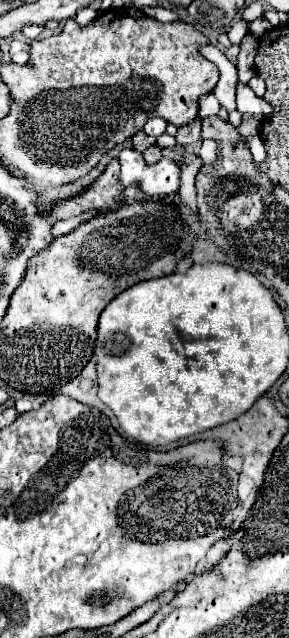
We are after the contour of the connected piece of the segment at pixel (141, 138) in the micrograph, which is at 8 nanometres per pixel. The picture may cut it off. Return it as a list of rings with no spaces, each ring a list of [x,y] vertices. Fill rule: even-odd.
[[[140,130],[140,132],[136,132],[134,136],[132,136],[132,146],[136,148],[136,152],[144,152],[148,146],[152,146],[152,144],[156,144],[156,138],[152,138],[152,136],[148,136],[144,130]]]

